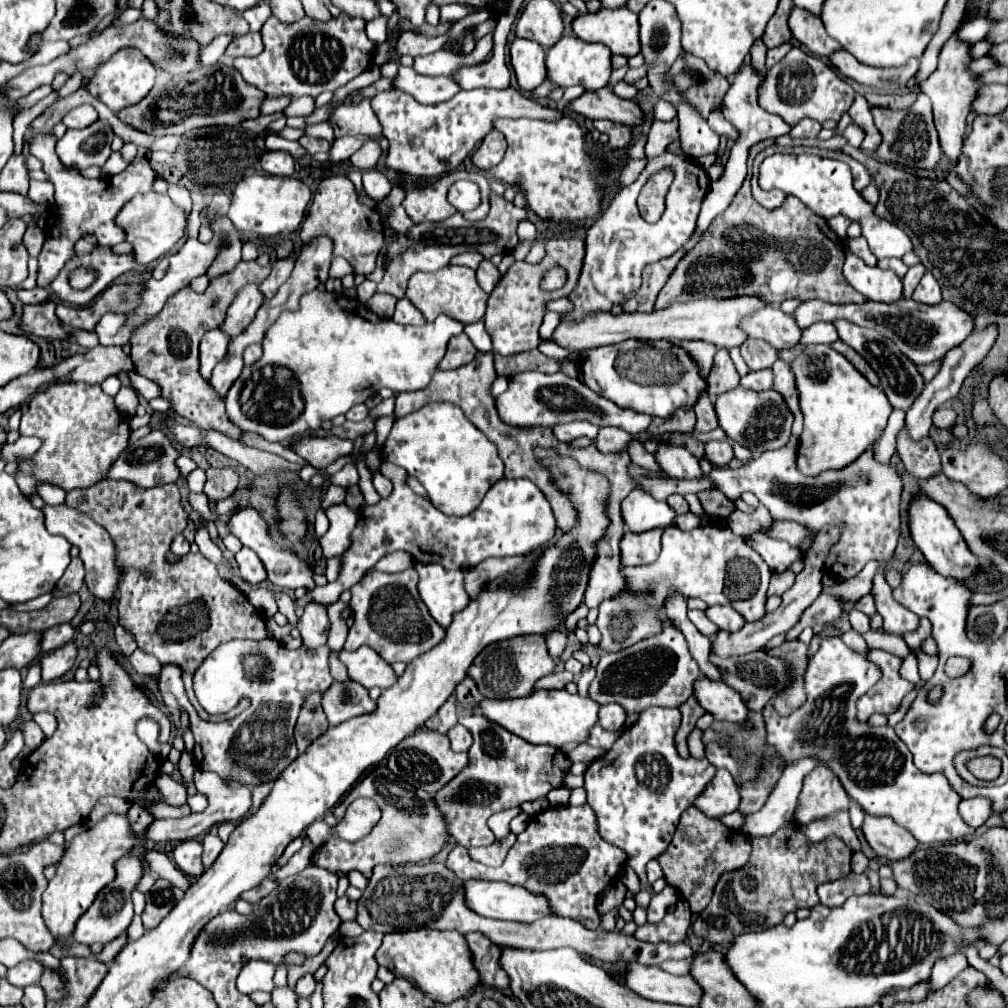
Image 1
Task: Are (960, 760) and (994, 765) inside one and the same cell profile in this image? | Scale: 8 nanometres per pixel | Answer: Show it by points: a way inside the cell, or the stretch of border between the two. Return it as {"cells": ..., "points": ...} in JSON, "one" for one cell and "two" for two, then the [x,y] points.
{"cells":"two","points":[[969,759],[966,764],[969,772],[971,772],[973,776],[979,778],[980,780],[990,782]]}

